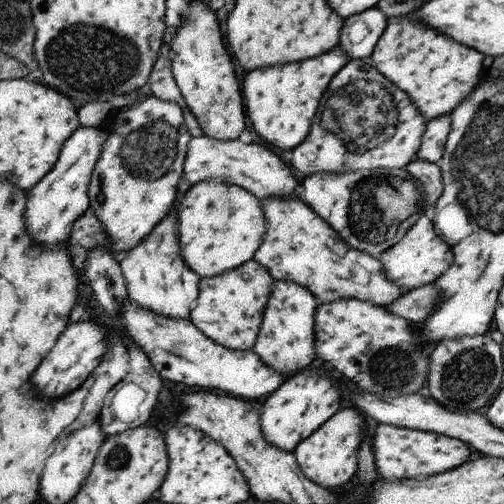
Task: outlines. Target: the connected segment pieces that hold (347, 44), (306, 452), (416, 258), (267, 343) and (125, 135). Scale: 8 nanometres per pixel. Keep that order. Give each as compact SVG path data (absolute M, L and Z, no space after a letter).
M369 8L369 12L359 12L357 16L343 20L339 48L349 54L349 62L363 60L373 54L379 38L385 34L385 28L387 18L377 8Z
M351 406L341 408L341 412L337 412L337 416L329 418L317 432L313 432L305 442L301 442L293 454L297 456L297 462L301 466L301 472L315 484L329 488L329 490L337 490L341 486L345 486L351 476L355 474L357 462L355 458L359 458L359 448L361 442L365 440L365 426L363 418L359 416L359 410L353 410Z
M419 214L419 220L407 230L405 238L393 248L389 248L387 252L383 252L377 260L385 268L385 276L389 280L393 280L397 286L411 292L415 288L423 288L423 284L433 282L443 270L449 268L453 260L453 248L449 248L445 238L437 234L431 218L427 218L425 214Z
M275 282L273 294L269 296L263 314L259 338L251 348L251 352L255 352L267 368L281 372L283 376L293 376L297 372L307 370L309 366L317 364L315 314L317 314L317 300L309 290L291 282Z
M153 96L139 104L135 102L131 108L117 104L105 118L103 130L109 132L109 138L91 176L89 210L103 224L111 238L109 252L119 260L133 246L141 244L173 210L193 132L185 124L185 108Z

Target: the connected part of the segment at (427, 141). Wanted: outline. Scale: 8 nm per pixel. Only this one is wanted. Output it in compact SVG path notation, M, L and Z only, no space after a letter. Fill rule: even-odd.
M439 116L437 120L427 122L427 130L421 138L421 148L417 152L417 160L437 164L437 160L445 152L447 136L451 132L451 122L453 122L453 116Z

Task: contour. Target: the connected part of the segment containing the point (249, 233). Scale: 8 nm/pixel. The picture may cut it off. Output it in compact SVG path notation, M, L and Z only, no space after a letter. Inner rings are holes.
M199 182L191 186L177 208L179 244L185 264L201 278L221 276L251 262L263 244L267 220L261 200L233 184Z

